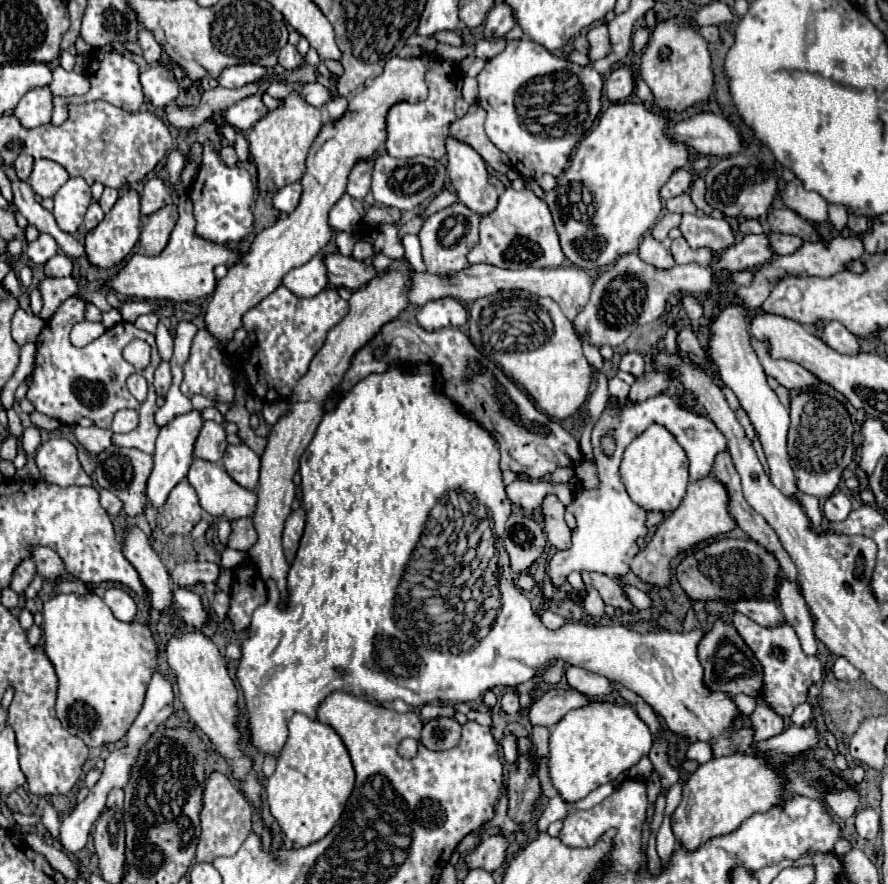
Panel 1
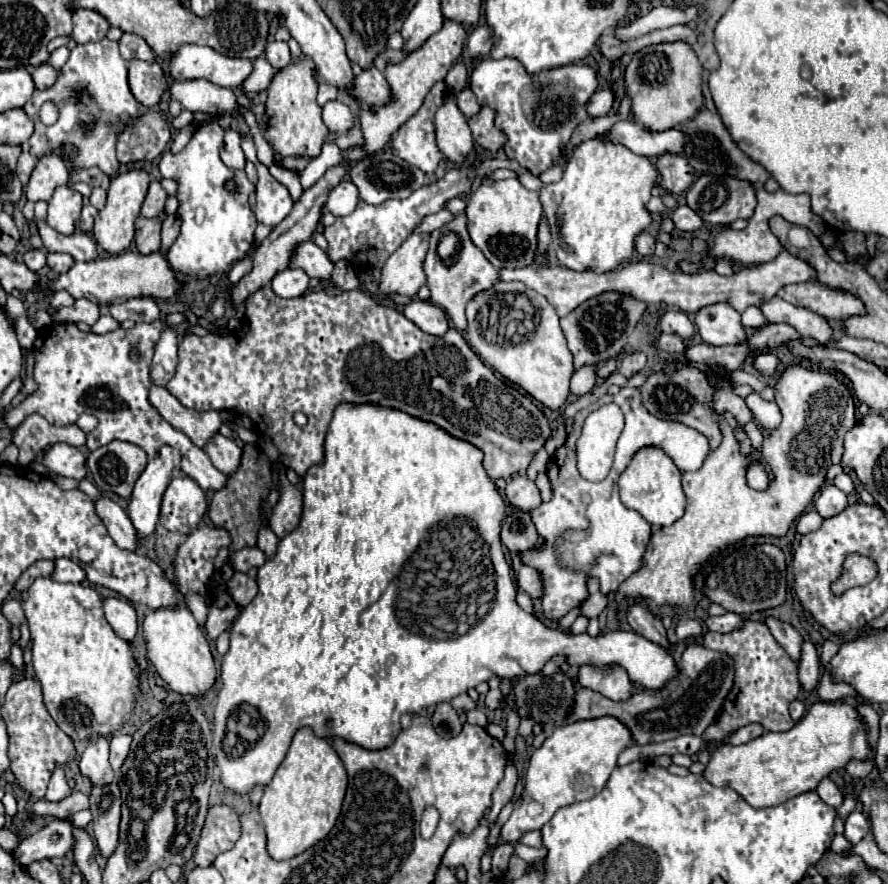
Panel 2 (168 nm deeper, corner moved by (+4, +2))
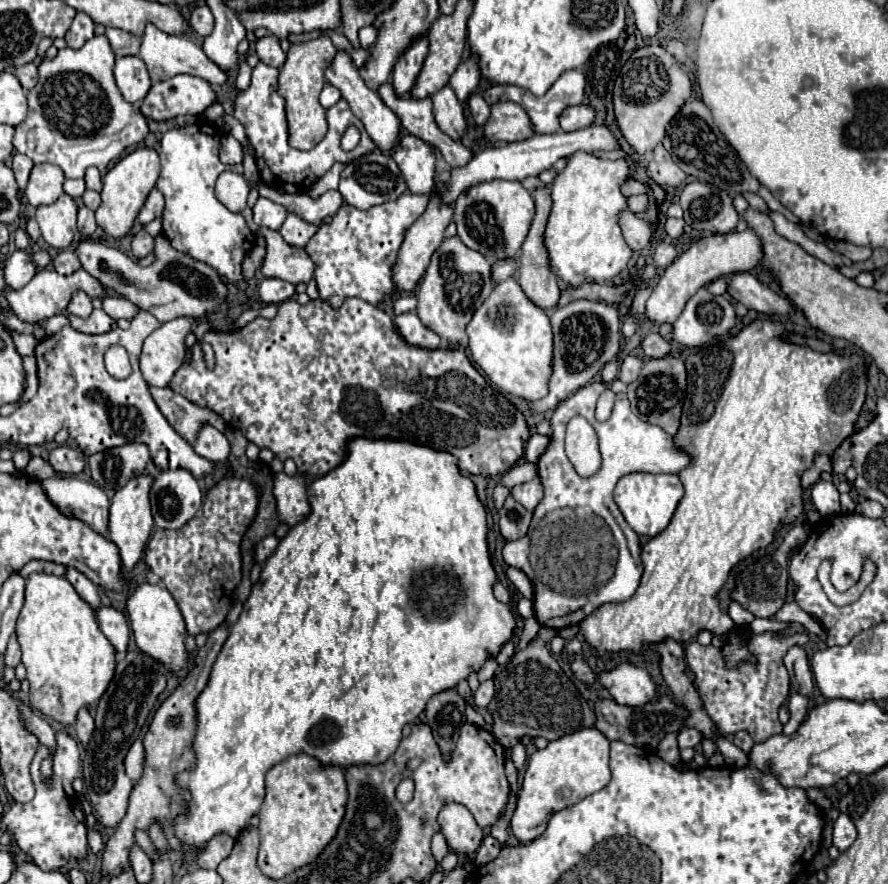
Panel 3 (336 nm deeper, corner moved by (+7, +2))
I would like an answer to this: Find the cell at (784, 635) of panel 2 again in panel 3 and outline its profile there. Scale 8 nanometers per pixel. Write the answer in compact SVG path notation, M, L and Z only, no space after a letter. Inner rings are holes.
M793 645L793 651L789 651L785 657L785 665L787 665L791 685L795 687L795 691L811 695L813 693L813 675L811 675L807 651L801 645Z

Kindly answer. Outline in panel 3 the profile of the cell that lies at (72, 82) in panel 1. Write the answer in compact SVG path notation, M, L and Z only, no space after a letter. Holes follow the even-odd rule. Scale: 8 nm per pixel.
M27 63L23 67L17 67L15 75L17 75L19 83L23 85L23 89L33 89L33 85L37 85L37 65L35 63Z

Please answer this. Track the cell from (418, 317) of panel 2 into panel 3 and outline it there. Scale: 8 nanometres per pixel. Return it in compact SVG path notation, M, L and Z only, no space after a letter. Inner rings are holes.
M401 313L393 317L397 331L401 333L401 337L417 347L425 347L425 349L435 349L441 345L441 337L437 337L437 333L433 333L431 329L425 329L425 323L417 317L417 313Z

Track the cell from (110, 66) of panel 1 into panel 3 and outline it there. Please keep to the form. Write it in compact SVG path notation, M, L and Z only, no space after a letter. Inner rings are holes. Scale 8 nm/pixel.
M95 35L81 49L61 49L55 59L43 61L39 65L39 83L27 91L27 119L15 127L15 151L25 153L33 163L59 165L65 177L77 179L89 167L107 171L129 145L141 143L149 133L147 119L121 97L113 77L115 61L117 57L109 49L105 35ZM87 77L103 95L87 95Z

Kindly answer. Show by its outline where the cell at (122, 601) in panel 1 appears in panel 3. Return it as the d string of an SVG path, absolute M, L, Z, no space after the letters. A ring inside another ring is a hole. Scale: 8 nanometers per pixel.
M101 605L97 609L97 623L101 627L101 631L105 633L105 637L113 643L115 651L119 655L125 655L127 651L127 643L129 643L129 623L123 611L115 609L115 607L105 607Z

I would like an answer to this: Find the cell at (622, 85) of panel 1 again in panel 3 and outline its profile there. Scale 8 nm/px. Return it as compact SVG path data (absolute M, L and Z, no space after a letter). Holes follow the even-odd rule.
M575 105L561 113L561 129L563 131L577 131L589 127L595 121L595 109L591 105Z

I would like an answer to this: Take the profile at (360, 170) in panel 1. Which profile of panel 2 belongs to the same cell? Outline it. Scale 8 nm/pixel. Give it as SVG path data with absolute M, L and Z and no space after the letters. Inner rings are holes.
M342 181L338 183L330 195L328 201L324 205L324 209L328 209L332 215L336 217L344 217L348 213L352 213L352 209L358 205L358 193L356 187L350 181Z

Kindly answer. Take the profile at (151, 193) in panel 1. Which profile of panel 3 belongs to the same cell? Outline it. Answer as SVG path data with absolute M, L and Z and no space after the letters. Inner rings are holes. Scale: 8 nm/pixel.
M153 189L153 191L149 193L143 209L139 211L139 217L137 217L139 223L141 223L141 225L147 225L147 223L153 221L155 217L161 217L163 205L165 205L165 201L163 201L163 197L161 197L161 191L159 191L159 189Z

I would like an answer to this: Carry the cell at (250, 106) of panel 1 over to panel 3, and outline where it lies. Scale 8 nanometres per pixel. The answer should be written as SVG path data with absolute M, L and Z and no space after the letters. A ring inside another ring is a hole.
M175 75L151 87L141 105L141 113L155 121L167 121L177 115L201 115L215 101L217 93L205 79Z

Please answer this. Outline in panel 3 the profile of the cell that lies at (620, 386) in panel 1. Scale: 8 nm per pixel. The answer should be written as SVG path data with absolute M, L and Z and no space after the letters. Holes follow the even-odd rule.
M607 387L607 389L601 393L599 403L597 403L597 419L599 419L599 421L603 421L603 419L609 417L611 407L613 407L613 401L615 401L615 393Z

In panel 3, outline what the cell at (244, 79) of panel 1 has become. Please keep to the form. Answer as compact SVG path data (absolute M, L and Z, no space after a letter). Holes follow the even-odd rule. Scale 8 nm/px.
M147 25L145 35L141 39L139 57L145 61L153 83L165 81L165 79L175 77L179 73L189 73L189 75L203 77L211 85L223 85L229 79L229 77L225 77L225 73L221 73L221 69L217 69L217 65L213 65L213 61L209 61L209 57L205 57L203 49L197 43L193 43L191 37L187 37L187 35L169 35L169 33L163 33L161 29L157 29L155 25Z

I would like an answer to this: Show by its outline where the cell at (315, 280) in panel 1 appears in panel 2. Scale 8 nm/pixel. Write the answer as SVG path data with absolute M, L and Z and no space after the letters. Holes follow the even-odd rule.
M284 269L274 275L272 291L278 297L292 299L292 297L304 295L304 291L308 289L308 283L310 283L310 277L302 269Z

